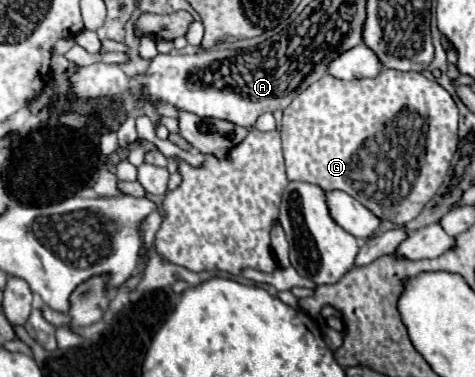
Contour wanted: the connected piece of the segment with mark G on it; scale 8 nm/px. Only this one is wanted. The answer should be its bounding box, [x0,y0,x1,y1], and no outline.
[282,70,458,226]

